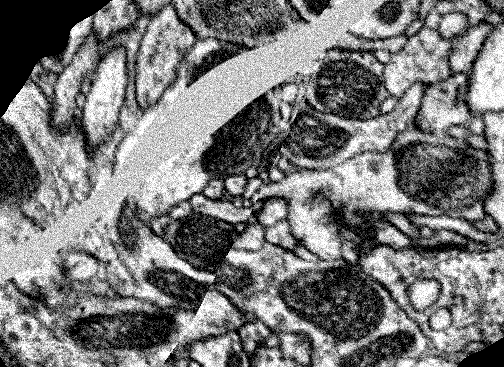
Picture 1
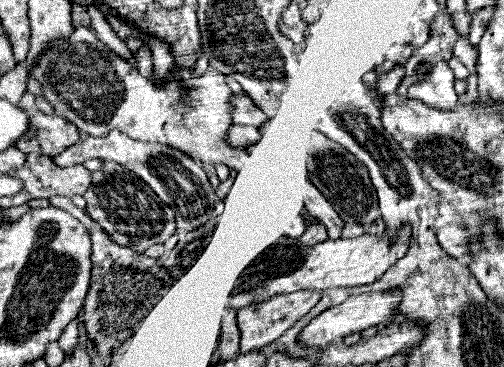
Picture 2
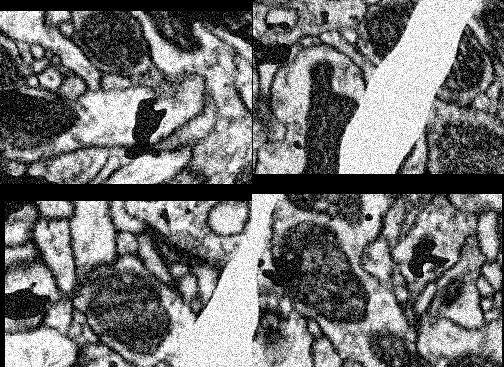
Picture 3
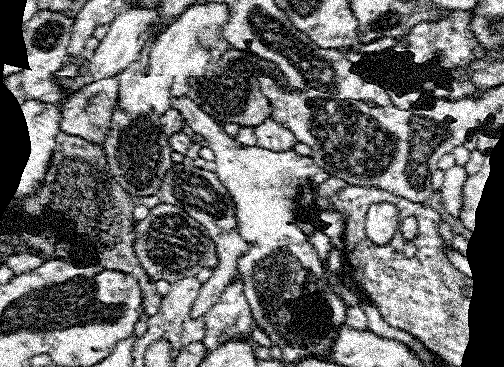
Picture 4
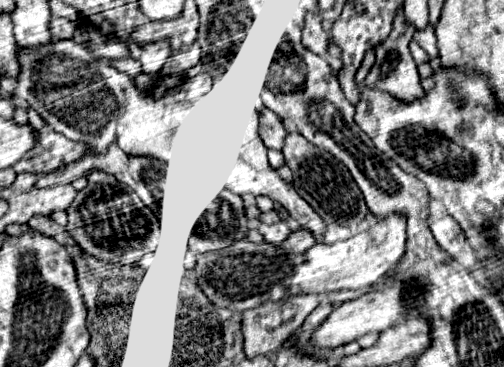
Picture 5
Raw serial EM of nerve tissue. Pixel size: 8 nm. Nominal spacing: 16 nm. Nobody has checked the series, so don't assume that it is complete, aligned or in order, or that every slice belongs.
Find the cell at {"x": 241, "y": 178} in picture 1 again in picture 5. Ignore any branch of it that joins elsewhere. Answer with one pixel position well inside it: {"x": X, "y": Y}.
{"x": 275, "y": 234}

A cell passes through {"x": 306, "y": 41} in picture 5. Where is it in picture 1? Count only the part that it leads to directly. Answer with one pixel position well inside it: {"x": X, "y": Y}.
{"x": 298, "y": 347}

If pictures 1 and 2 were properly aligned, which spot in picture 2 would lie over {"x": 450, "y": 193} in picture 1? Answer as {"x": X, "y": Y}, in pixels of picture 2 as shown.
{"x": 90, "y": 64}

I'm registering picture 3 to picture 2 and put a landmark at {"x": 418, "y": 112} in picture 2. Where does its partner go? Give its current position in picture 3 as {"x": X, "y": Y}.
{"x": 447, "y": 331}

